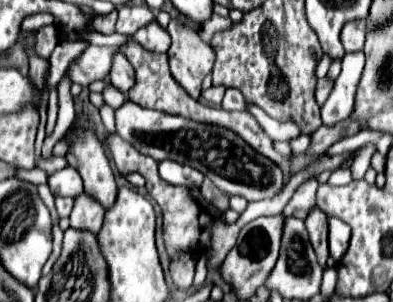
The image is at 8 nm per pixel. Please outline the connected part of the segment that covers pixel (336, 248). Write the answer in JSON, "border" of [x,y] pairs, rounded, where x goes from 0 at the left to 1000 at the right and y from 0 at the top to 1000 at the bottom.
{"border":[[[837,715],[837,828],[852,868],[863,868],[863,854],[883,828],[888,788],[893,788],[893,755],[873,728]]]}

